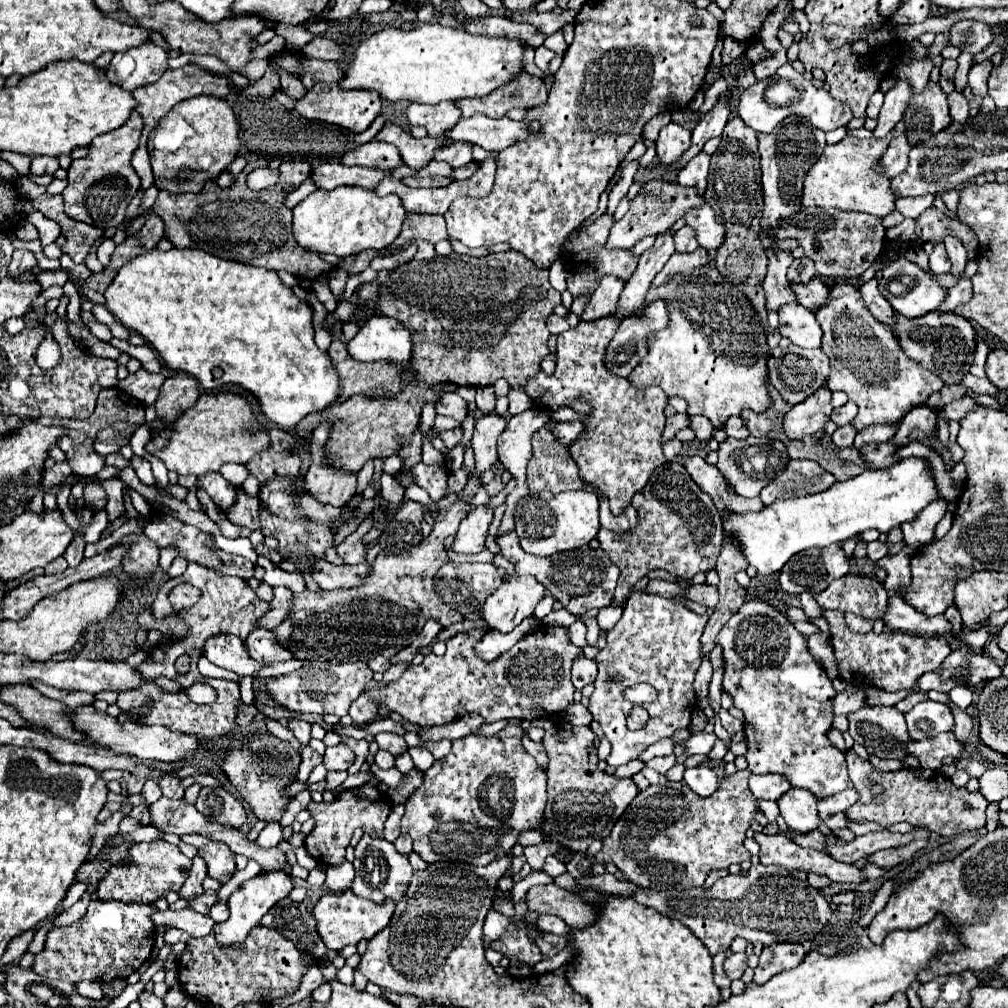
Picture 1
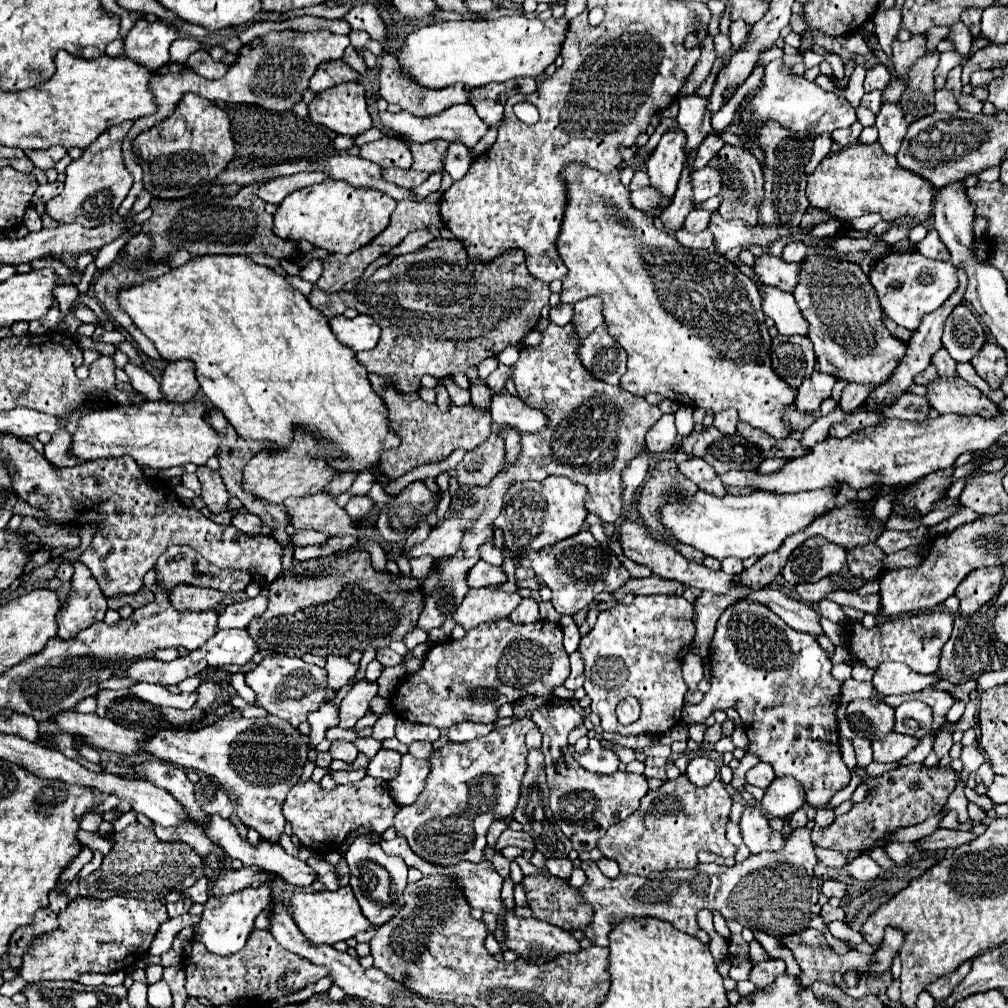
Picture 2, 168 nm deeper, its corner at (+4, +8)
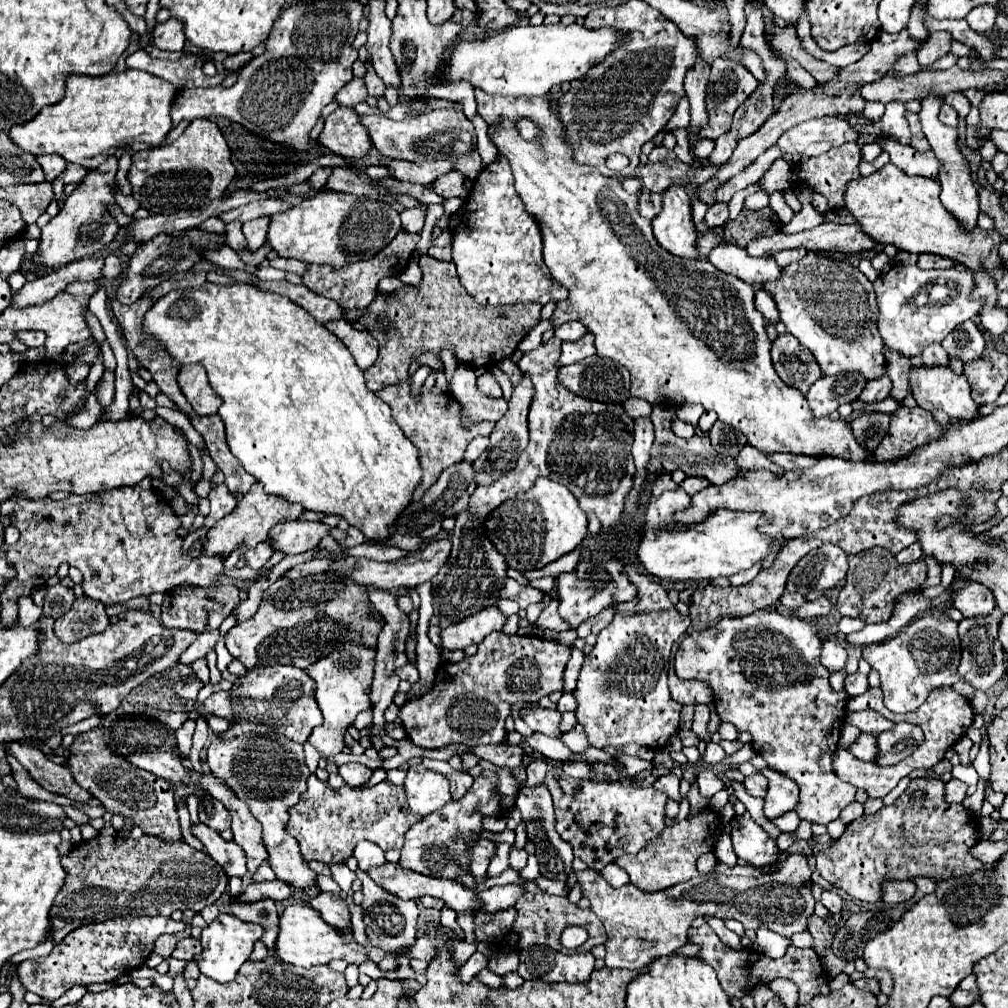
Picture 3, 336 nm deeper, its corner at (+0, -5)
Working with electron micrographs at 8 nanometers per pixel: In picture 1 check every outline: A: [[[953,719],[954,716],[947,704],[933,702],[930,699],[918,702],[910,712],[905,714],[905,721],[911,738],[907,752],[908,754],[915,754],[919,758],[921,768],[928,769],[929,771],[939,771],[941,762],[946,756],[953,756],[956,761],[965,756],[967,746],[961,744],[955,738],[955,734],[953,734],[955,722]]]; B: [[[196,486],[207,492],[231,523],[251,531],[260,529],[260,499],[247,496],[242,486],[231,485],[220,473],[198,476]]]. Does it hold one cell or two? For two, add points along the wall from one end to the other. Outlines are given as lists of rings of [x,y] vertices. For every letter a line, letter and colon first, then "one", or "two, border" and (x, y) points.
A: two, border (952, 731), (943, 731), (925, 739), (911, 740)
B: two, border (234, 486), (235, 499), (225, 510), (225, 513)

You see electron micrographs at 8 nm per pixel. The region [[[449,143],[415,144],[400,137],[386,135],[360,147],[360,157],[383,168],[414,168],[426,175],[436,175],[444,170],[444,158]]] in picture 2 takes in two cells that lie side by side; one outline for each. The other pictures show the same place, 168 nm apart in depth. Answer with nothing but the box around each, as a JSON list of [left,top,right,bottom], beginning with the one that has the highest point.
[[360,135,414,169],[403,138,449,175]]

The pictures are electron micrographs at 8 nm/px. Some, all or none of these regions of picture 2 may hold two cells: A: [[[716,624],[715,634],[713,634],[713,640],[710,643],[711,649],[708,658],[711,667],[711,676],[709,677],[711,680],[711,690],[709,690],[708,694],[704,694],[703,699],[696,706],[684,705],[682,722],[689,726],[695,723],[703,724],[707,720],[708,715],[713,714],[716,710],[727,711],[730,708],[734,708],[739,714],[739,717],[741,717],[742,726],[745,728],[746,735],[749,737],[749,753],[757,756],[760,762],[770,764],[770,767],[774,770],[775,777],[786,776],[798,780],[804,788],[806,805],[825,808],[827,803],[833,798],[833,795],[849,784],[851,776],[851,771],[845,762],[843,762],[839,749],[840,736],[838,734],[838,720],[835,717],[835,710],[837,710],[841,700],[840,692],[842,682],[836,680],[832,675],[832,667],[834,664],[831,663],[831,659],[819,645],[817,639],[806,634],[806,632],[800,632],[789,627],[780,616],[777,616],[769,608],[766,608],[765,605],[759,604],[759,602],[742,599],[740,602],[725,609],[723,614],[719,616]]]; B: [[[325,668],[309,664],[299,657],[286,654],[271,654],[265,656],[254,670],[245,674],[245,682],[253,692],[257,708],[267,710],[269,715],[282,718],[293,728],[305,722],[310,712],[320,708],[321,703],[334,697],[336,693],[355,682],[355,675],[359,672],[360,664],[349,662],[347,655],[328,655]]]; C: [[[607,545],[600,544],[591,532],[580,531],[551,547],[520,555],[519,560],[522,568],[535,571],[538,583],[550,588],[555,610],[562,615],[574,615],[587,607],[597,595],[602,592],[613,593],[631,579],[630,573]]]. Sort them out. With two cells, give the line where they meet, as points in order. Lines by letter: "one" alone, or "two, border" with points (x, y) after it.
A: one
B: two, border (324, 668), (325, 685), (335, 693)
C: one

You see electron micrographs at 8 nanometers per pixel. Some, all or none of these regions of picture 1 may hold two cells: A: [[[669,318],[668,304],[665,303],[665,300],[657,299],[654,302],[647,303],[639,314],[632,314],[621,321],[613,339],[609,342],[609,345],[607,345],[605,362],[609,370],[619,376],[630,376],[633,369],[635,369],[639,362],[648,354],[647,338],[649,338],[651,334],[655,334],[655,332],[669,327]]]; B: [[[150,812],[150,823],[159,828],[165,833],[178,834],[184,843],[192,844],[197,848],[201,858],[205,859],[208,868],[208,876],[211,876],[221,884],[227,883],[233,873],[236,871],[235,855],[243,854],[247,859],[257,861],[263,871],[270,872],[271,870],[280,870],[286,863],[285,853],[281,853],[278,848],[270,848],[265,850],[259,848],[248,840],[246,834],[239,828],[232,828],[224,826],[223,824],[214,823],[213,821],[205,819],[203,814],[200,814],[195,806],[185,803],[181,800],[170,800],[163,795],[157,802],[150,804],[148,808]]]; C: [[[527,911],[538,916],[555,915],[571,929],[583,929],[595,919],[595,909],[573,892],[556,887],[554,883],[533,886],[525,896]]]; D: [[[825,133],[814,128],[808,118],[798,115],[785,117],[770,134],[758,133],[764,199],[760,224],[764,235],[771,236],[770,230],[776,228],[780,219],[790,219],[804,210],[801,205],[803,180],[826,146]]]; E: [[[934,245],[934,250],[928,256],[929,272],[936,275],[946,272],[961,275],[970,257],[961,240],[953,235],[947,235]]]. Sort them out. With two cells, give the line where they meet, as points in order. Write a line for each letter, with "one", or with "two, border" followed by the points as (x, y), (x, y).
A: one
B: two, border (181, 837), (188, 833), (206, 835), (211, 839), (224, 842), (234, 855)
C: one
D: one
E: two, border (942, 241), (951, 262), (951, 272)

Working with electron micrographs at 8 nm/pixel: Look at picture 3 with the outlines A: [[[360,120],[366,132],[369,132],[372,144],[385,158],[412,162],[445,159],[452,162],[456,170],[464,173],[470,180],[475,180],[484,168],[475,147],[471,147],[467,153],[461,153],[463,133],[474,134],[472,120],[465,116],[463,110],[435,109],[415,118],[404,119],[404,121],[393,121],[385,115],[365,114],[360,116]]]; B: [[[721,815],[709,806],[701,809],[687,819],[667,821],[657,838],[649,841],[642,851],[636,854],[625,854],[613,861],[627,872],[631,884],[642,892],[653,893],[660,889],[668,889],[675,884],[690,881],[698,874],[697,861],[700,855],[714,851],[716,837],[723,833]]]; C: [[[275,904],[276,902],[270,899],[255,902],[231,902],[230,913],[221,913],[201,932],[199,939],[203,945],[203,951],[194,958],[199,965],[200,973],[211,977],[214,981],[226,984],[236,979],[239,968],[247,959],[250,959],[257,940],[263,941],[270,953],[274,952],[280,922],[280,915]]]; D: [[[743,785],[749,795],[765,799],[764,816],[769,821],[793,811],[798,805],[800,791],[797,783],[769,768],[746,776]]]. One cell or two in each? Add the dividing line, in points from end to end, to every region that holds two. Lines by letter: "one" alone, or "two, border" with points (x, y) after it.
A: one
B: one
C: two, border (230, 913), (242, 920), (258, 923), (264, 929), (260, 940)
D: two, border (760, 771), (768, 781), (764, 798)

